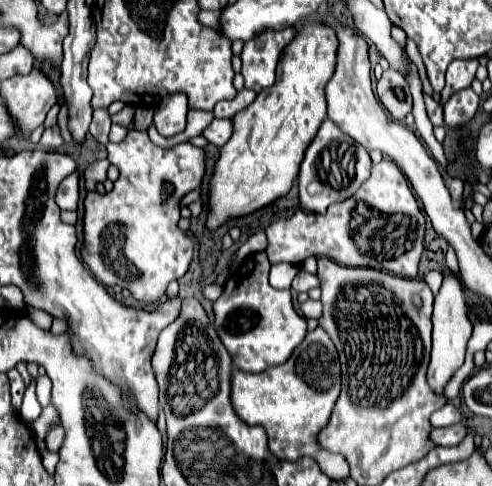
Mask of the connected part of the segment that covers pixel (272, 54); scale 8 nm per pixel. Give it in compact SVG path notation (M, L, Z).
M287 27L281 31L265 31L259 37L245 43L241 61L241 75L245 79L245 87L259 93L275 83L275 67L281 51L289 41L297 35L299 27Z

